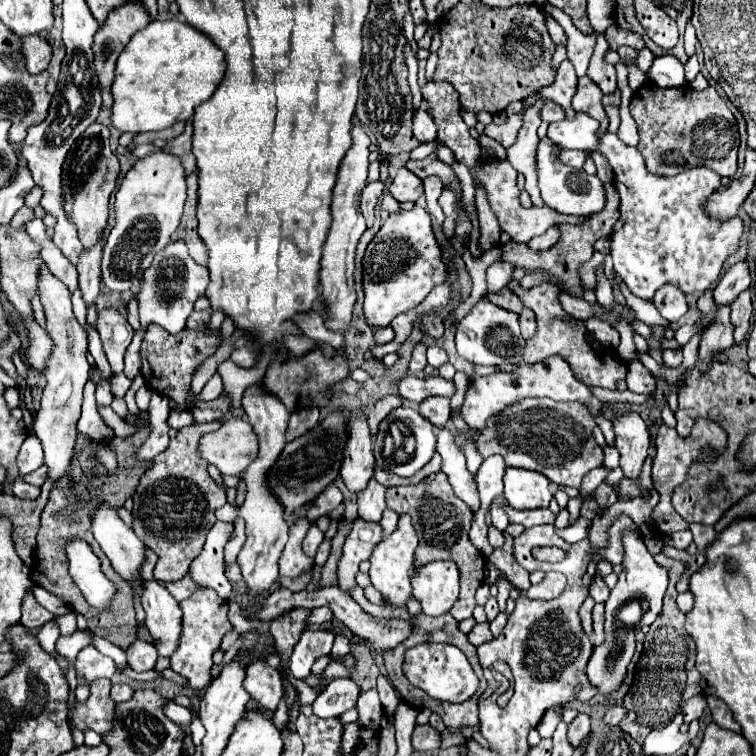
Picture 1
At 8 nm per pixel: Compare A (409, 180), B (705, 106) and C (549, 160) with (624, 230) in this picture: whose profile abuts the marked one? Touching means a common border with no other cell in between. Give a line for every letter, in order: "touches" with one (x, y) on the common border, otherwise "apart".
A: apart
B: touches (676, 173)
C: touches (552, 143)

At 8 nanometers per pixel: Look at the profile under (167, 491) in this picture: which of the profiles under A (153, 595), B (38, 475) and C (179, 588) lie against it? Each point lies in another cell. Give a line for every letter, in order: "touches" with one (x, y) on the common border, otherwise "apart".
A: touches (160, 581)
B: apart
C: touches (177, 580)

